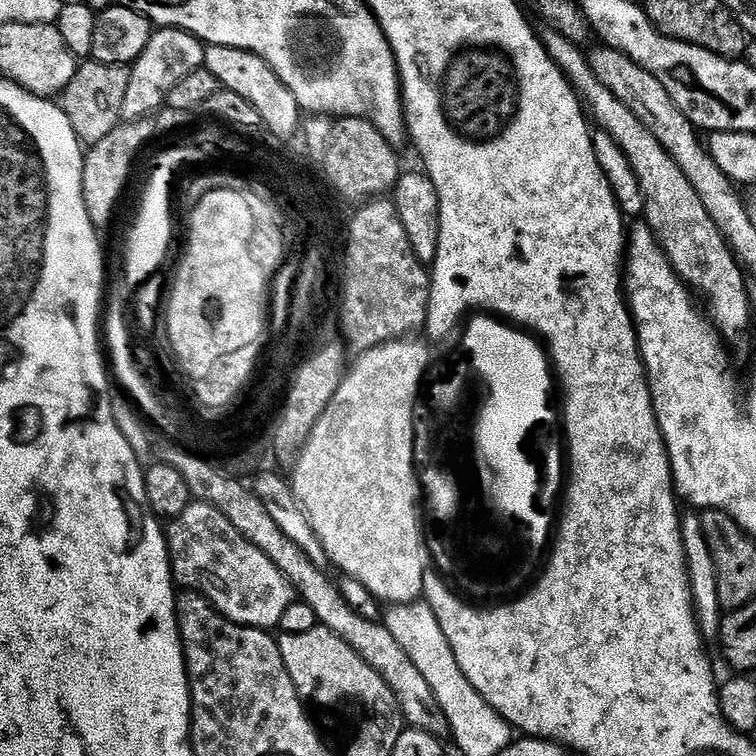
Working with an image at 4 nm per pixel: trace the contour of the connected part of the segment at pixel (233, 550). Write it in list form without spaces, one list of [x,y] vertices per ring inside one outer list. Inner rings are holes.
[[[218,511],[196,520],[174,544],[174,572],[187,591],[204,596],[227,619],[247,628],[276,630],[294,603],[294,589],[282,570]]]

